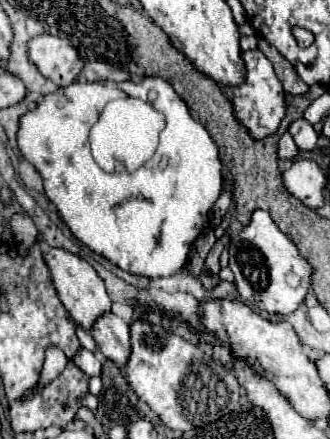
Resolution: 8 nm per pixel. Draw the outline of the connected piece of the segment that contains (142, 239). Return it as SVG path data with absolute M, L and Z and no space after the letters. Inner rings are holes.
M143 76L139 82L133 80L89 82L83 78L75 78L69 86L45 94L43 100L37 102L33 110L27 110L21 116L17 144L21 154L25 154L25 158L35 166L41 178L45 178L45 194L57 206L57 210L63 216L63 222L69 226L73 236L93 252L105 256L121 270L131 274L147 278L177 274L187 262L191 244L209 222L209 212L215 200L221 196L221 160L215 142L211 140L203 124L193 120L187 104L177 96L173 86L159 76ZM149 88L157 90L155 105L165 116L166 121L155 154L151 160L147 160L147 164L143 164L143 168L139 168L139 172L127 172L120 160L117 160L115 172L103 172L95 164L95 160L91 160L91 150L87 148L89 128L99 118L97 114L103 110L103 104L107 104L107 100L115 100L115 96L123 96L123 92L147 98Z

